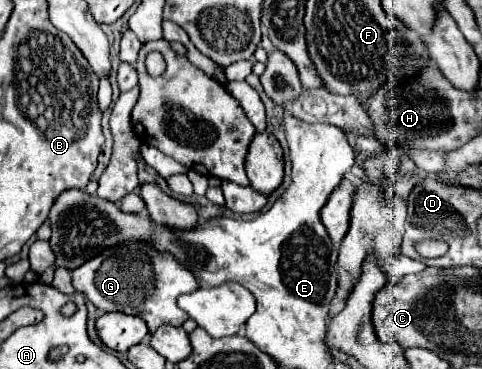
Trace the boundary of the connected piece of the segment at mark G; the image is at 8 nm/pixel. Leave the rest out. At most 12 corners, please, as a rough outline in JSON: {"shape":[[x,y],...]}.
{"shape":[[125,240],[73,270],[103,312],[153,334],[189,316],[191,270],[145,240]]}

